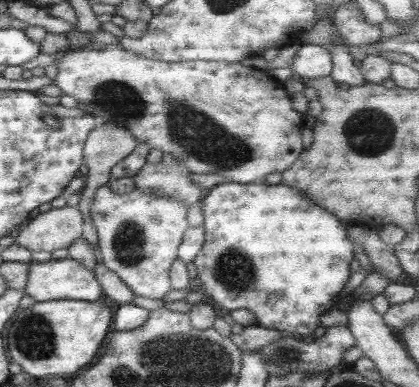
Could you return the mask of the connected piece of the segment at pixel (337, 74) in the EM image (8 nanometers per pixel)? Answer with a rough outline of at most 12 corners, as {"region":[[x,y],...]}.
{"region":[[344,44],[329,49],[331,78],[342,87],[364,85],[363,73]]}

